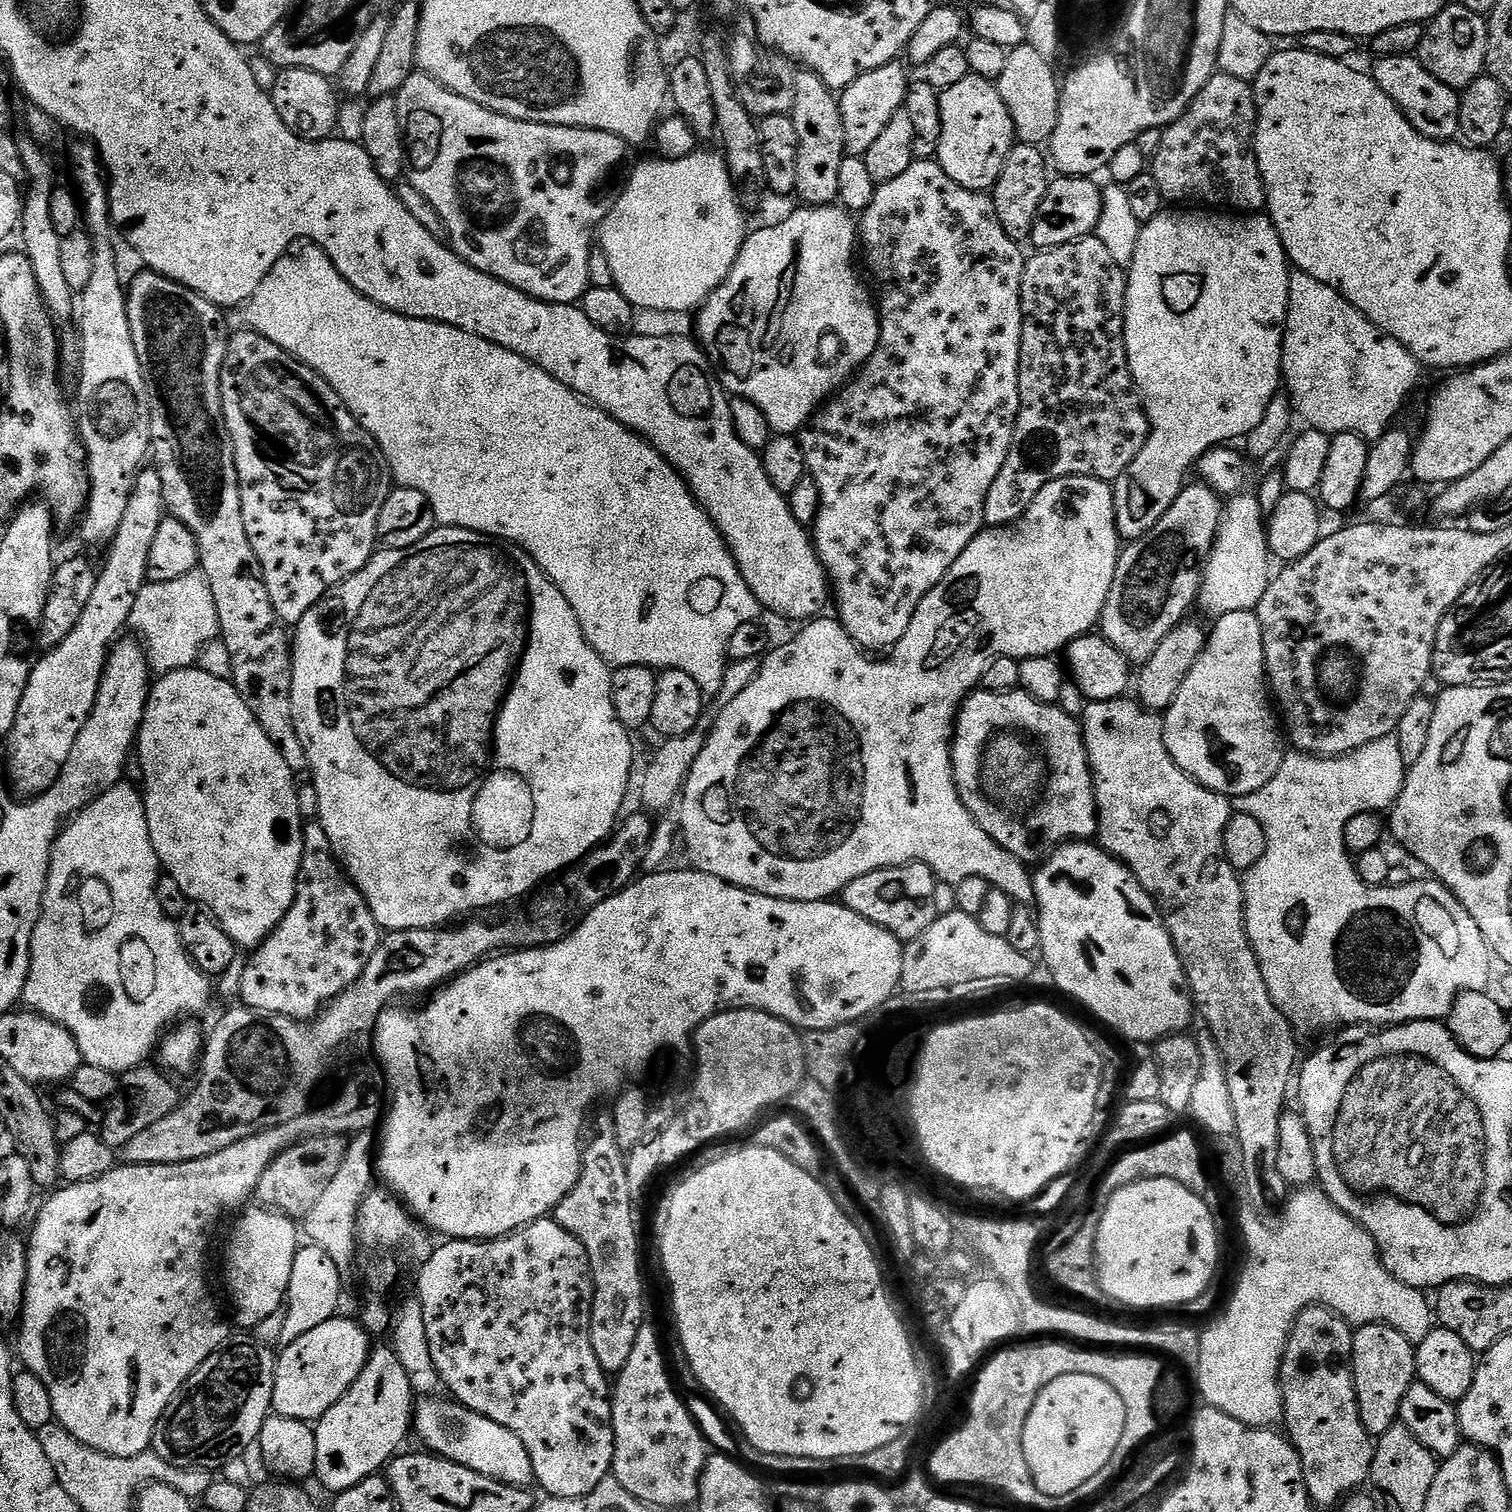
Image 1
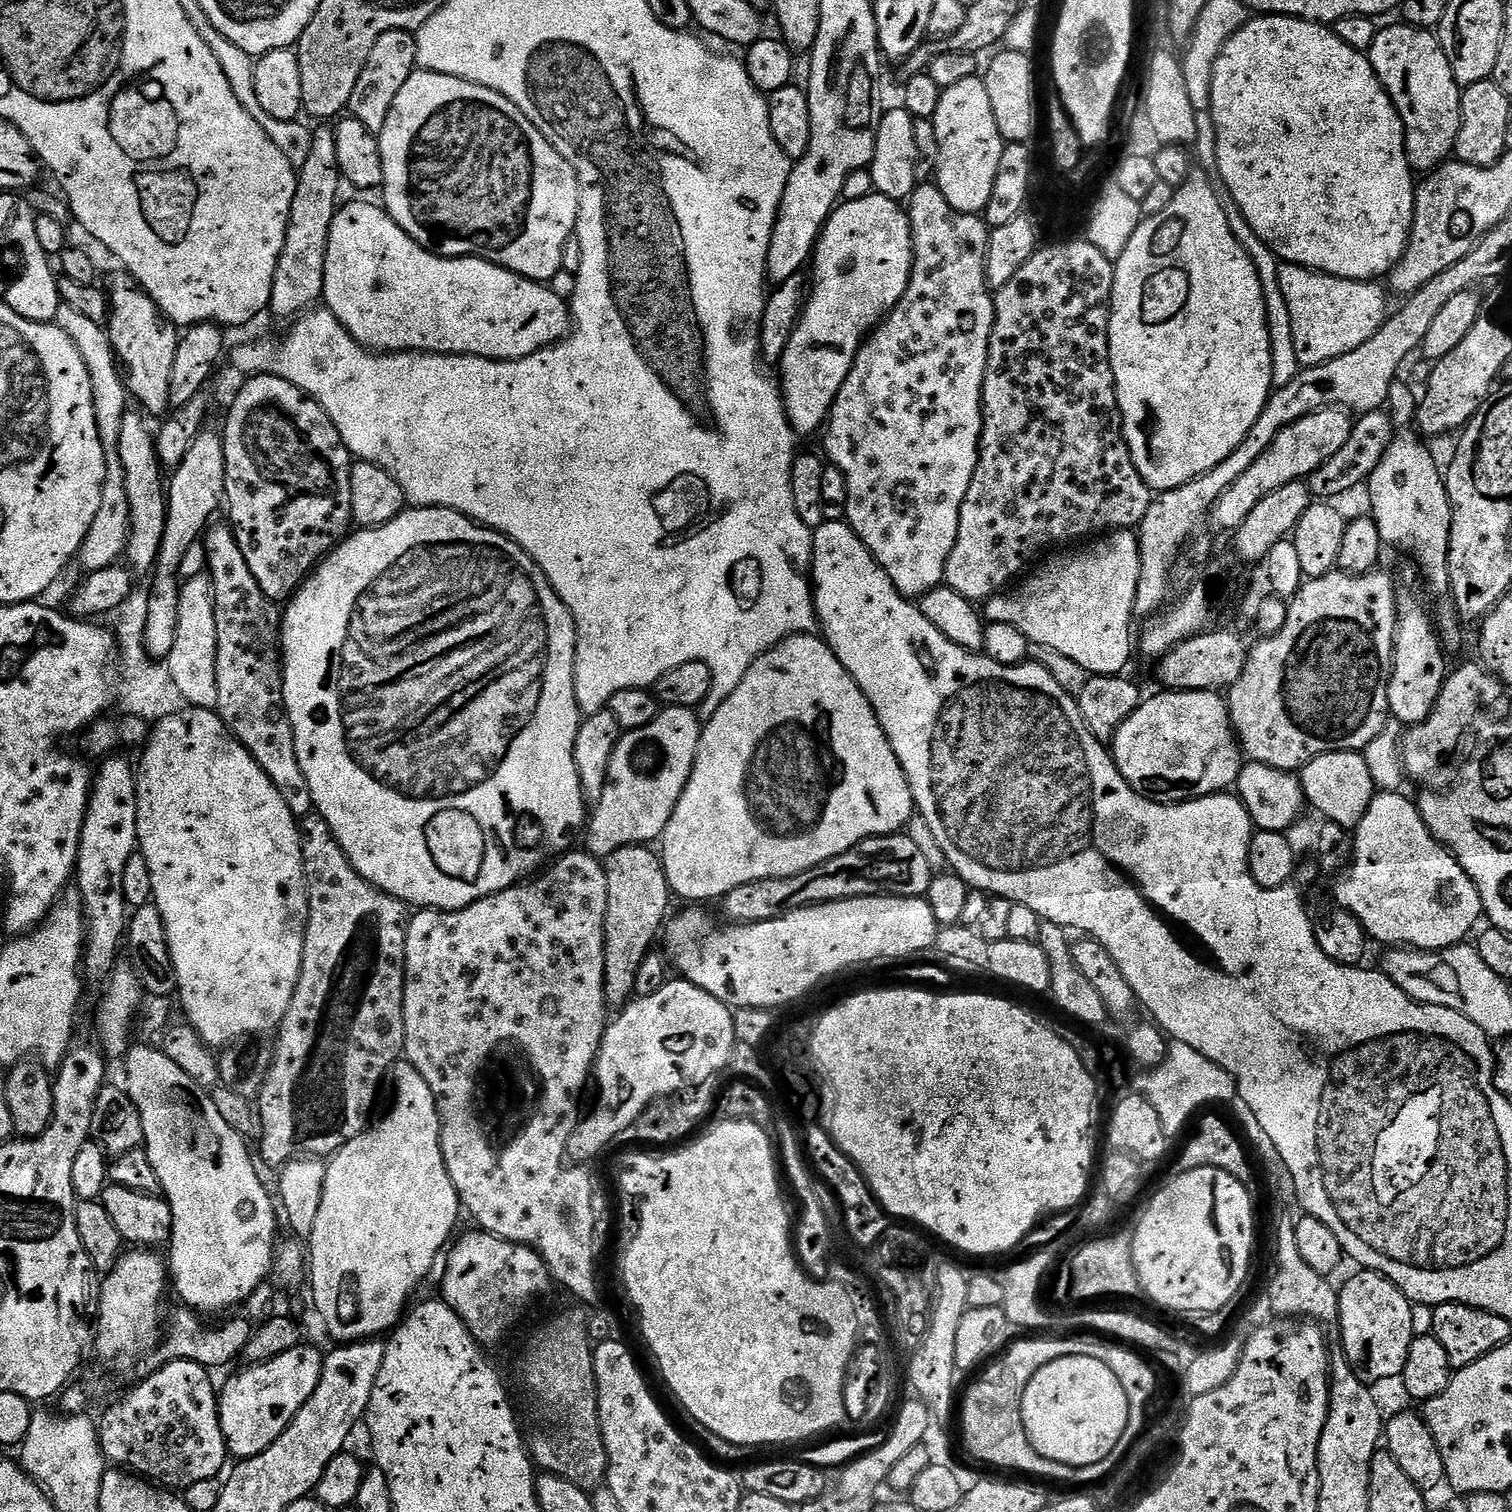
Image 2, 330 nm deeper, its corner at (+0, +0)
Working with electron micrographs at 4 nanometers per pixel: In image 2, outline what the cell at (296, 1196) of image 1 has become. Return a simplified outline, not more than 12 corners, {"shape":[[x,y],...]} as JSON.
{"shape":[[299,821],[308,929],[259,1159],[328,1158],[404,1056],[409,905]]}

